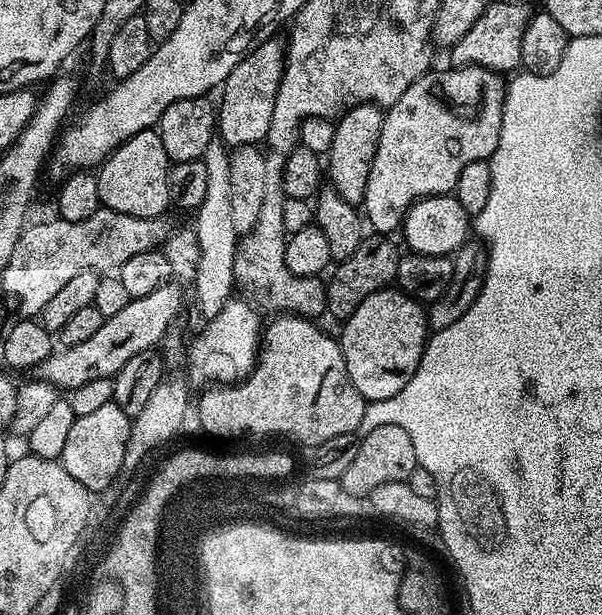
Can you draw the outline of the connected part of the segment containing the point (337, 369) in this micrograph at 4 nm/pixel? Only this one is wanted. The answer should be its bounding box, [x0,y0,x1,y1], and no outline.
[198,315,367,447]

